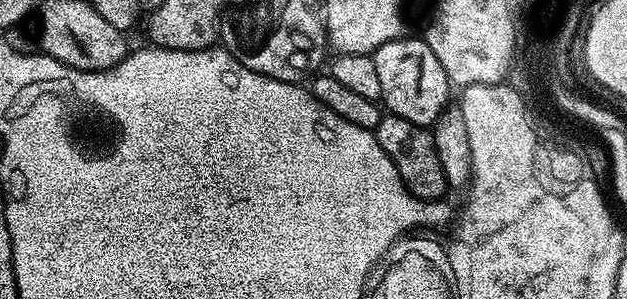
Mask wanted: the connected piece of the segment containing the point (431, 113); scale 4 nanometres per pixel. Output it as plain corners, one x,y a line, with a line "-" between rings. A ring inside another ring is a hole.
424,38
392,39
373,52
372,57
375,70
379,72
379,82
383,84
380,102
384,110
391,115
407,117
407,121
420,127
432,128
447,105
445,98
451,92
451,84
443,65
439,65
439,57
431,53

